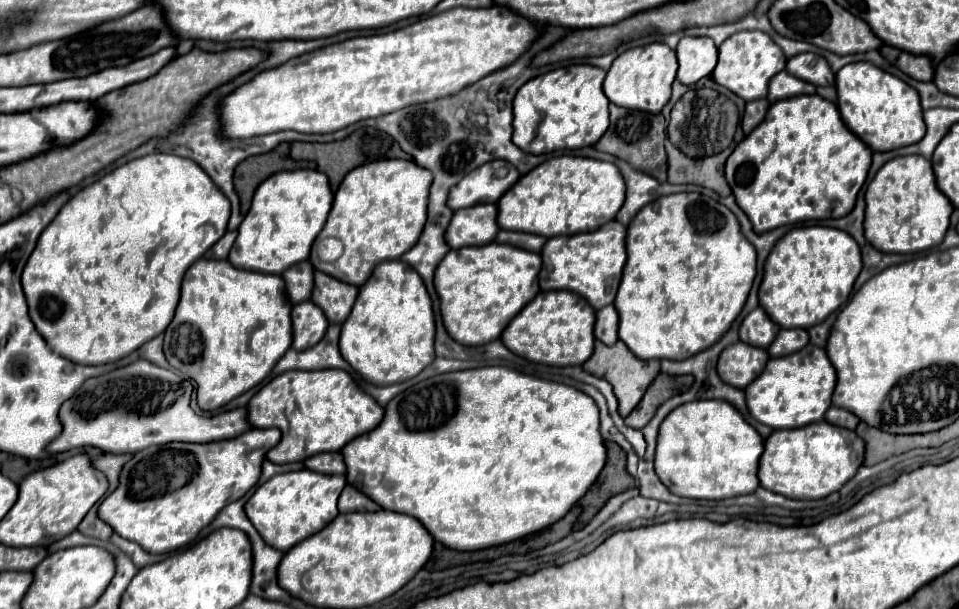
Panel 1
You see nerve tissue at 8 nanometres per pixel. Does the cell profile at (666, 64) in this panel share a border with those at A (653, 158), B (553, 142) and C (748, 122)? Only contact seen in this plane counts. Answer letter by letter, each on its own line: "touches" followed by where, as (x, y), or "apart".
A: touches (634, 109)
B: touches (602, 88)
C: apart

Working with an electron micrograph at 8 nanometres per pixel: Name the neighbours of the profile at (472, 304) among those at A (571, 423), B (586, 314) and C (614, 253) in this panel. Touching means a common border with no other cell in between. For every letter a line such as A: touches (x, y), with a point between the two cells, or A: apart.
A: apart
B: touches (517, 313)
C: touches (540, 271)

